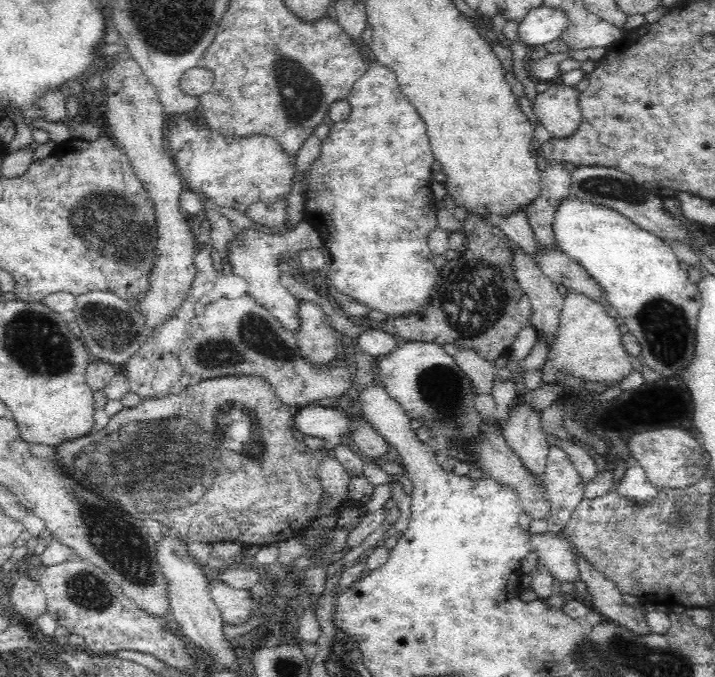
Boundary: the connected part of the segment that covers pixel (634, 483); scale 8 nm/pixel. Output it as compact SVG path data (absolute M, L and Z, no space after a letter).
M639 465L630 466L620 478L618 492L638 506L645 505L659 491L645 475L645 470Z

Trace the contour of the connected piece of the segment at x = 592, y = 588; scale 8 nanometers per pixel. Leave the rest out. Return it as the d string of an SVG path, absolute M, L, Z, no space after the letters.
M564 529L560 530L557 532L557 537L562 539L564 542L568 543L568 545L570 545L570 549L572 551L572 553L574 553L574 557L576 557L576 565L578 565L578 571L580 571L580 581L584 582L584 584L586 584L586 590L588 591L588 594L590 594L590 602L592 602L592 604L594 606L596 606L596 608L598 608L598 610L601 611L601 613L603 614L603 618L605 621L609 621L611 623L614 623L616 625L622 626L622 627L626 627L628 628L628 630L638 634L638 635L650 635L651 634L651 629L649 628L649 626L647 625L647 619L645 616L645 611L642 609L641 605L632 605L632 606L628 606L628 604L624 604L624 602L622 601L622 594L620 593L620 590L618 590L618 588L614 585L614 582L611 582L610 580L607 580L606 577L604 577L594 566L591 566L590 562L587 562L586 559L584 559L579 553L578 551L576 551L576 549L574 549L574 547L571 547L571 544L569 544L568 539L566 539L566 535L564 535Z

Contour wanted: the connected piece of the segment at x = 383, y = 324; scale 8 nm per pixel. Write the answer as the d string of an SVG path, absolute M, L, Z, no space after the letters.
M467 213L460 232L465 236L464 249L459 253L449 275L444 280L437 281L428 304L419 312L402 317L391 317L386 321L383 321L382 317L382 320L378 321L377 327L394 336L399 344L408 341L433 342L440 346L452 343L459 350L472 350L481 358L494 363L499 357L508 356L510 346L518 332L526 326L531 326L532 303L516 282L511 265L513 254L509 247L510 240L493 221Z

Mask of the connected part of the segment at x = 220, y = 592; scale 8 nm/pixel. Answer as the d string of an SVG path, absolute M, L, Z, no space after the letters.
M218 578L209 582L209 590L224 624L241 625L259 612L259 609L252 608L253 596L249 590L235 589Z

